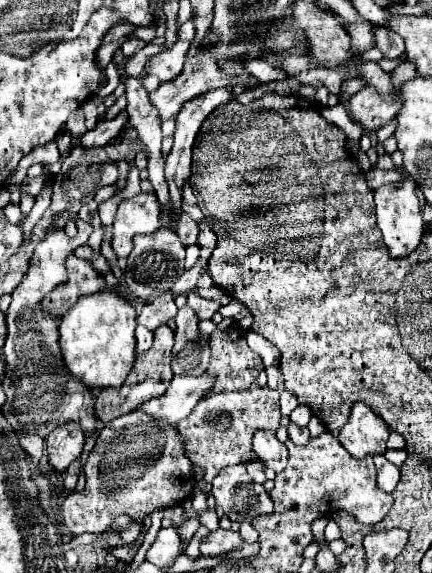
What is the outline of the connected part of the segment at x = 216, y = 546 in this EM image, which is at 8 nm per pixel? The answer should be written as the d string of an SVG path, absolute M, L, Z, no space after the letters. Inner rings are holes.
M217 529L211 531L209 537L203 539L201 543L201 555L205 557L221 557L237 547L241 547L245 541L241 537L241 533L233 531L233 529Z

